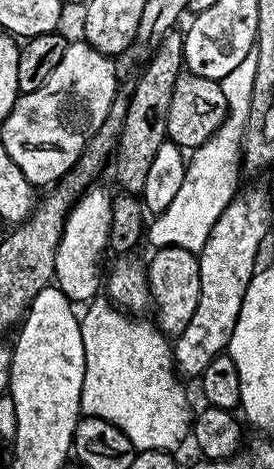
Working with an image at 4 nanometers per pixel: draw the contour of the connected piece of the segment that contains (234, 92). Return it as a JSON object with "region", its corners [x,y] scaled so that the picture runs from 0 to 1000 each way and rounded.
{"region":[[[916,109],[850,154],[832,156],[803,173],[825,209],[832,245],[774,292],[690,328],[646,418],[620,429],[620,439],[591,456],[566,461],[544,473],[533,514],[536,518],[544,514],[558,529],[650,527],[726,542],[748,527],[781,473],[821,450],[836,429],[861,420],[876,399],[869,382],[876,373],[883,375],[894,262],[905,256],[912,207],[923,198],[920,160],[934,147],[938,117]]]}

